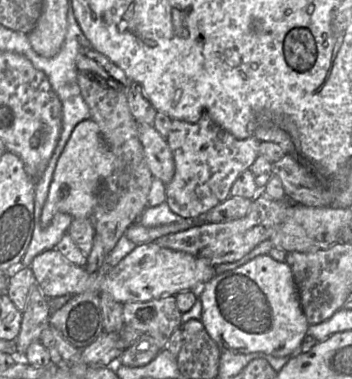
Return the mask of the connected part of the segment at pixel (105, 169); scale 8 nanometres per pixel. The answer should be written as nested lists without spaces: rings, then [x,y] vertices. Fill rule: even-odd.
[[[91,118],[79,122],[57,161],[40,217],[41,226],[47,227],[58,212],[68,213],[73,219],[90,218],[99,187],[112,173],[114,163],[115,156],[104,140],[97,123]]]

